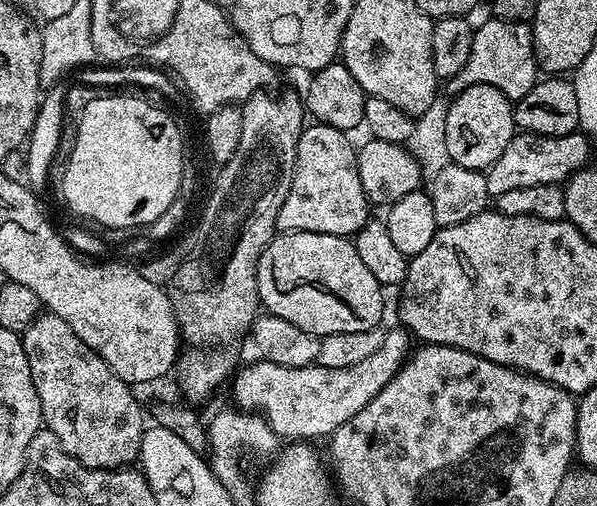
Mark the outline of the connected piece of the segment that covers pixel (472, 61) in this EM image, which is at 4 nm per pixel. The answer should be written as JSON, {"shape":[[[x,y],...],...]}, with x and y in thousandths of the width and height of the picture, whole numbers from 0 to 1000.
{"shape":[[[819,32],[816,40],[792,55],[787,117],[781,117],[781,132],[774,132],[767,148],[749,154],[752,186],[772,184],[781,172],[819,168],[834,172],[834,180],[841,180],[841,188],[848,188],[853,200],[868,202],[874,188],[881,188],[881,180],[898,170],[901,158],[889,47],[848,45],[827,32]]]}

